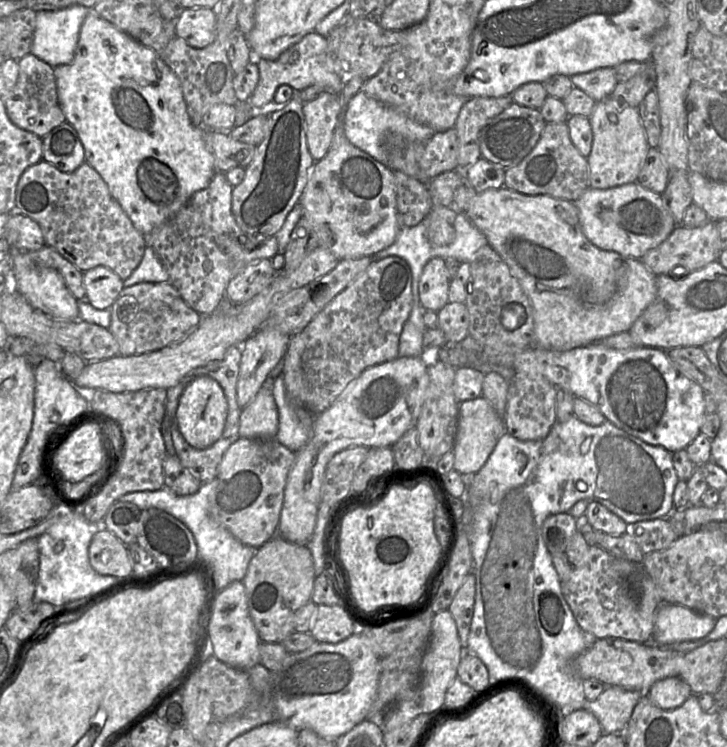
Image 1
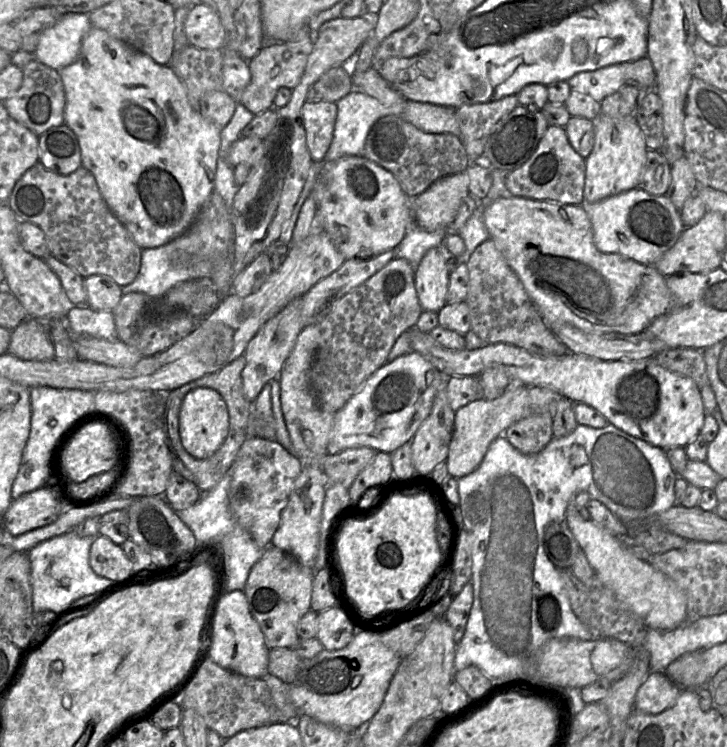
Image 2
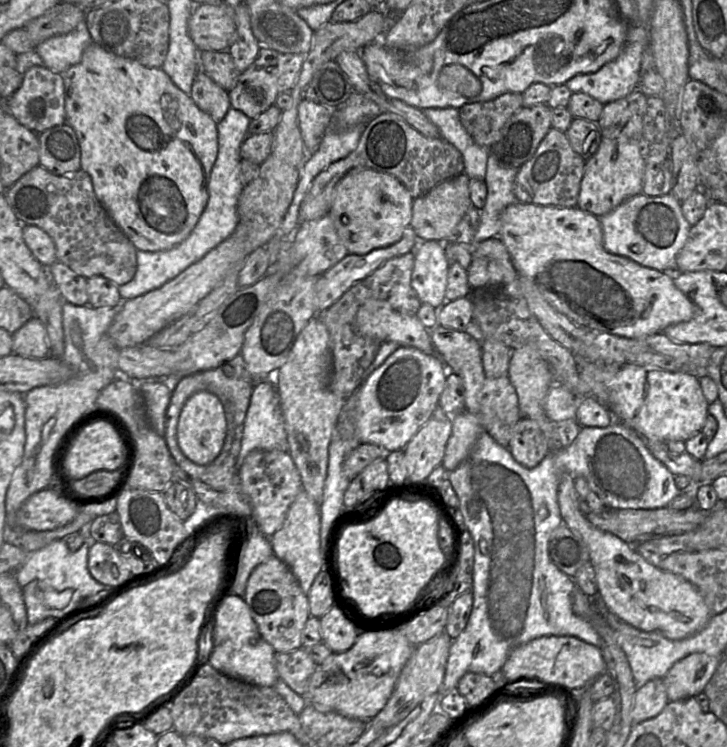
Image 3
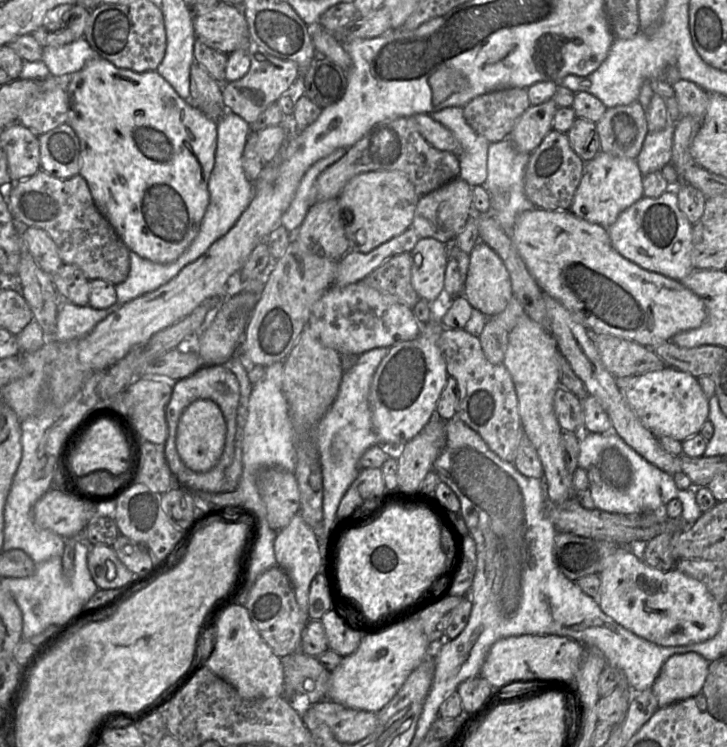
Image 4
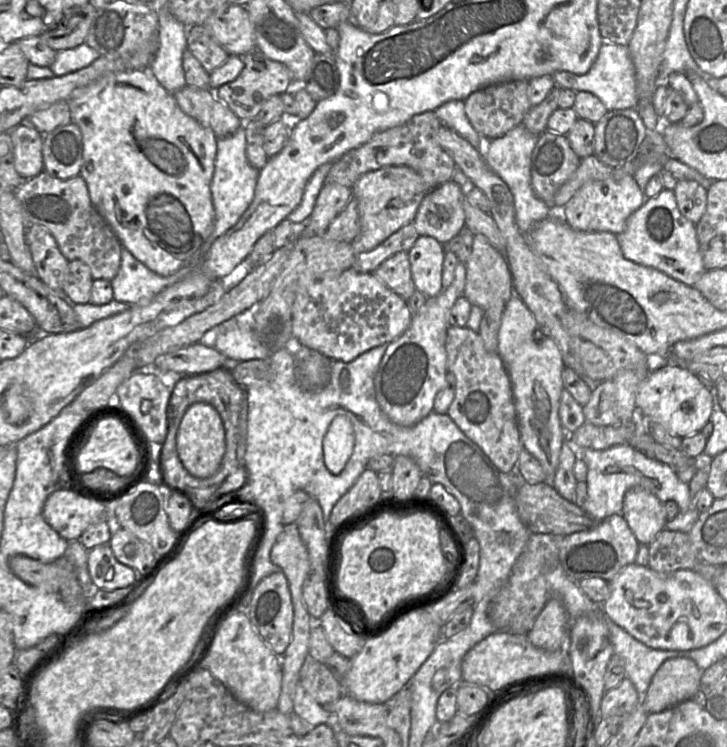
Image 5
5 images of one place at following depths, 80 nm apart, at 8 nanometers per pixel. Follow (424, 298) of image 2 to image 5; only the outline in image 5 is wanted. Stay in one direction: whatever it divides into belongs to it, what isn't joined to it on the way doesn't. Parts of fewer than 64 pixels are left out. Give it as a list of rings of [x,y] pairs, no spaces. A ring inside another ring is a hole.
[[[419,236],[408,257],[415,289],[427,298],[442,291],[445,246],[431,236]]]

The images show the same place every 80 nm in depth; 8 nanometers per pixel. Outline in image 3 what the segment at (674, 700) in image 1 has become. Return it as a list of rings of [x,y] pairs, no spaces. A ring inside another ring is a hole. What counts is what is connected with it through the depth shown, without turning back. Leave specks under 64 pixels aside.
[[[653,679],[638,688],[631,711],[632,727],[656,717],[669,703],[663,679]]]

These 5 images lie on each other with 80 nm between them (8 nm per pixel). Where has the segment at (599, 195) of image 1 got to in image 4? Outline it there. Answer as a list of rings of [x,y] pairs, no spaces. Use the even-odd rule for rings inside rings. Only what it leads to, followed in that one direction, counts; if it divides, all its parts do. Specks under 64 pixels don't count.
[[[667,190],[657,198],[642,197],[622,211],[614,224],[606,228],[613,248],[624,258],[648,271],[681,281],[694,267],[691,261],[693,225],[678,206],[676,191]]]

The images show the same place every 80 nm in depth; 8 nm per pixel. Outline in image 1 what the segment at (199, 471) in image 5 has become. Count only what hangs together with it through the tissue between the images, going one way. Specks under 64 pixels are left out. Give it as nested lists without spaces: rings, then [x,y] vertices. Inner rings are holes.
[[[200,376],[187,385],[180,396],[176,411],[178,429],[190,446],[199,450],[206,449],[221,437],[227,410],[227,400],[220,384],[208,376]]]

